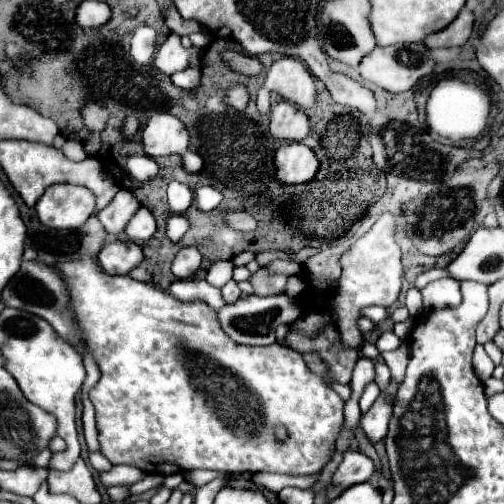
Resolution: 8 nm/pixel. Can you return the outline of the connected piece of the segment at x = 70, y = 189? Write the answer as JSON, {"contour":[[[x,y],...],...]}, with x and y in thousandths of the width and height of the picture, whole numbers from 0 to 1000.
{"contour":[[[105,365],[69,405],[81,444],[93,452],[149,452],[188,421],[188,385],[149,365]]]}

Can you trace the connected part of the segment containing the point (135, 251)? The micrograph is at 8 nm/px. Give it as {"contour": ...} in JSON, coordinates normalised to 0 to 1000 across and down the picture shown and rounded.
{"contour":[[[208,480],[192,504],[196,528],[212,544],[252,544],[260,532],[276,528],[284,516],[280,488],[268,480]]]}

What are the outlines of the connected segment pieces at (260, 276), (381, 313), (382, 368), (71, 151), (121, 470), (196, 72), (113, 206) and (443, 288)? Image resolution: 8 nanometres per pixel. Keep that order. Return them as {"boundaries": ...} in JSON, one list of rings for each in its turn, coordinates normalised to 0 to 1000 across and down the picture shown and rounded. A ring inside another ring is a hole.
{"boundaries":[[[[518,528],[518,536],[510,544],[502,544],[502,552],[494,556],[506,571],[506,583],[530,587],[530,583],[554,583],[565,575],[573,548],[569,544],[538,544],[530,532]]],[[[728,607],[728,611],[720,611],[720,619],[716,619],[724,631],[736,631],[744,643],[748,639],[756,639],[760,631],[768,631],[768,611],[752,611],[752,607]]],[[[748,714],[748,718],[744,718],[744,758],[748,758],[748,766],[752,766],[752,770],[764,770],[768,758],[772,758],[772,750],[776,750],[772,730],[764,726],[764,718]]],[[[133,278],[121,298],[125,298],[125,306],[129,306],[137,317],[145,317],[145,321],[157,321],[157,317],[169,317],[169,313],[173,313],[173,302],[165,298],[165,286],[153,282],[153,278]]],[[[224,925],[216,937],[200,940],[200,952],[208,964],[260,964],[276,956],[284,944],[288,937],[280,937],[268,925]]],[[[375,131],[359,143],[339,147],[339,159],[347,171],[355,171],[363,179],[387,179],[399,167],[399,139],[391,131]]],[[[240,373],[228,385],[228,393],[204,417],[192,421],[192,433],[216,464],[232,464],[248,452],[252,437],[260,433],[260,425],[268,425],[276,409],[280,409],[276,397],[252,373]]],[[[899,552],[863,556],[863,560],[847,563],[843,575],[835,575],[835,583],[839,583],[843,619],[863,619],[875,611],[899,611],[899,607],[911,607],[911,599],[915,599],[911,560],[903,560]]]]}

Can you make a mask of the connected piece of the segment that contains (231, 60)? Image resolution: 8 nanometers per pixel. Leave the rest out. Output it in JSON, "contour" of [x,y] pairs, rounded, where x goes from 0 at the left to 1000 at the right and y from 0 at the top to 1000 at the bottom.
{"contour":[[[446,99],[438,111],[450,123],[450,131],[458,139],[474,143],[474,147],[510,151],[522,139],[522,127],[510,115],[502,115],[502,111],[486,111],[486,107],[474,107],[474,103],[462,103],[462,99]]]}

